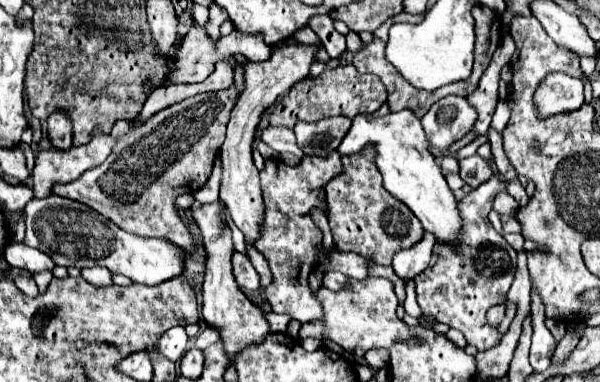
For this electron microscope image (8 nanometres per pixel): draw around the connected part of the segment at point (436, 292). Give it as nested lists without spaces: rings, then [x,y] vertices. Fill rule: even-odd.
[[[491,178],[479,188],[475,188],[471,194],[467,194],[459,202],[461,218],[465,222],[465,238],[461,252],[455,252],[449,246],[437,244],[433,248],[433,256],[429,262],[429,268],[415,278],[417,286],[417,302],[423,310],[423,314],[435,316],[439,322],[449,324],[451,328],[457,328],[465,334],[467,342],[477,346],[477,350],[487,350],[499,344],[501,334],[497,328],[491,328],[485,320],[485,312],[505,302],[505,296],[513,284],[515,270],[517,270],[517,252],[505,242],[501,234],[497,234],[489,222],[489,212],[493,210],[491,202],[495,200],[495,194],[507,192],[507,180]]]

